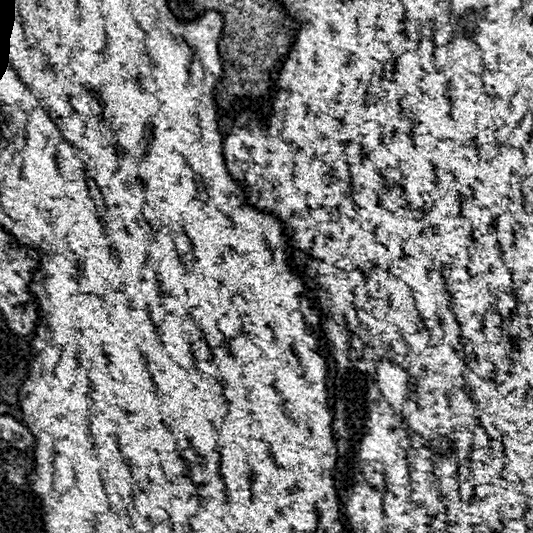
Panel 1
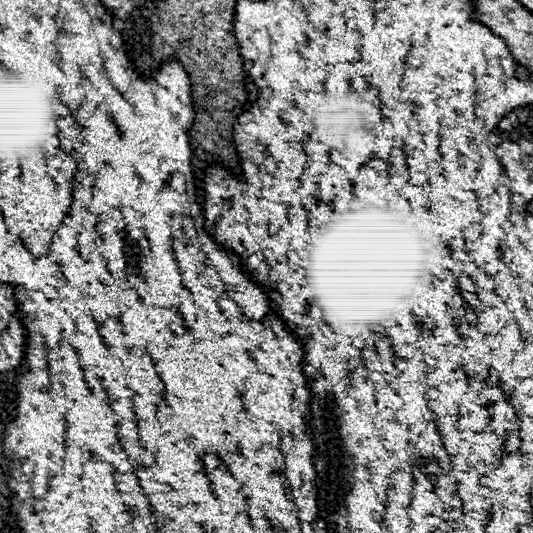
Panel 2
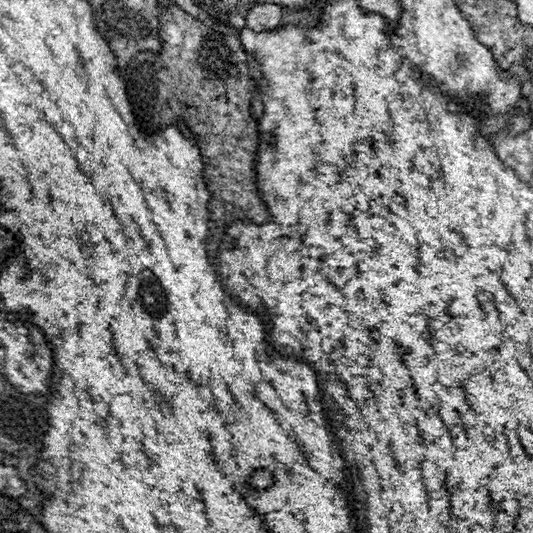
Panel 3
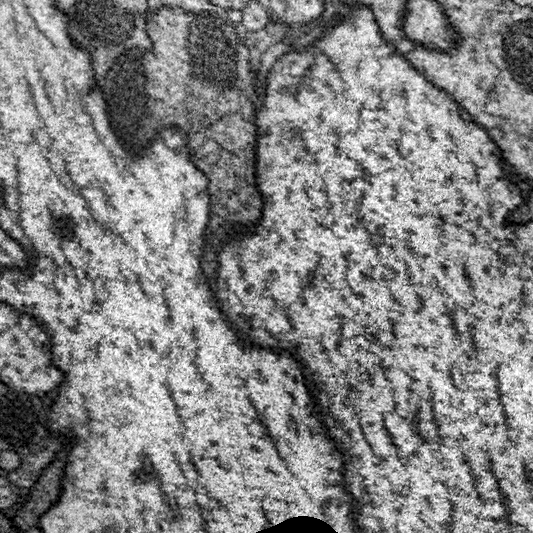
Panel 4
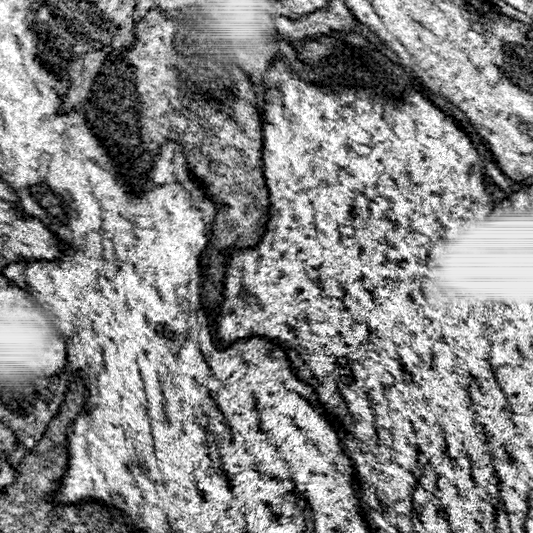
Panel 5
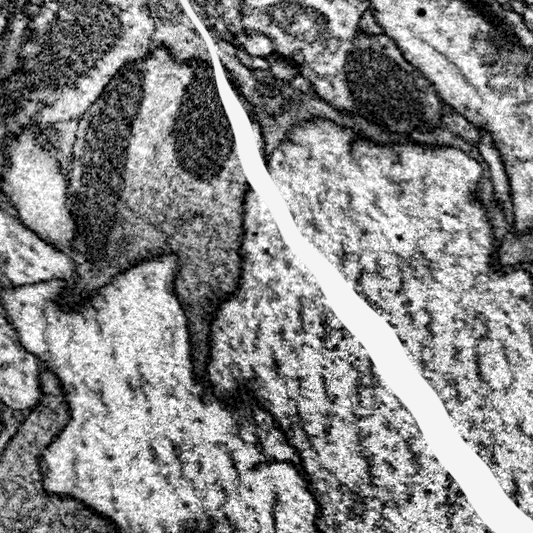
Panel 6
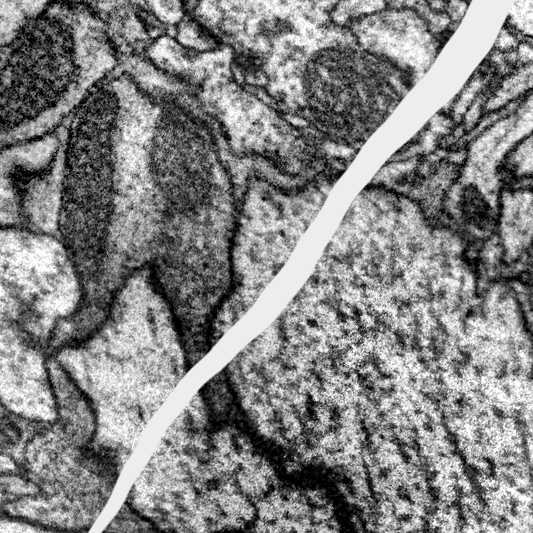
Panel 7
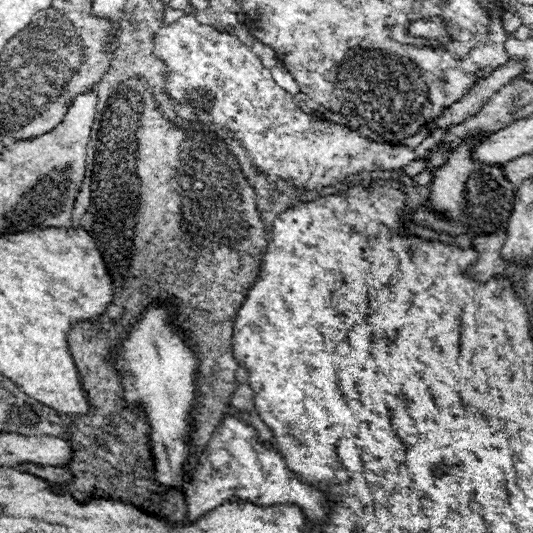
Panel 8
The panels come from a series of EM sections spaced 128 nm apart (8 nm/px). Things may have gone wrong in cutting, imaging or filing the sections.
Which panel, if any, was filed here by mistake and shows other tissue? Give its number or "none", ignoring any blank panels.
none

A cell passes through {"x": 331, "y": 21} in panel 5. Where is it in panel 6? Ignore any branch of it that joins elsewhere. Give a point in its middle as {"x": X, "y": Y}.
{"x": 369, "y": 25}

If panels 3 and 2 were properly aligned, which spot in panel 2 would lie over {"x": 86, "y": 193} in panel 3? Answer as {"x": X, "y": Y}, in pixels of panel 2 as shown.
{"x": 70, "y": 167}

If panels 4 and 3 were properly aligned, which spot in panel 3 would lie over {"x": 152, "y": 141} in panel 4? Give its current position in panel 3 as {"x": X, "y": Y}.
{"x": 158, "y": 159}

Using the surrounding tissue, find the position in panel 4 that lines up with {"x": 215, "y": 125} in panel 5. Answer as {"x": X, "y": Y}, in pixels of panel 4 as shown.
{"x": 215, "y": 144}

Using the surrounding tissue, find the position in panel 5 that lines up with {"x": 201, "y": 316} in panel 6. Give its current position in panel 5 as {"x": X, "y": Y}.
{"x": 217, "y": 292}

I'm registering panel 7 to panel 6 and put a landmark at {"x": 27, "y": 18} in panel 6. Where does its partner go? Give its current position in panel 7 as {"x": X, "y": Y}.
{"x": 2, "y": 43}

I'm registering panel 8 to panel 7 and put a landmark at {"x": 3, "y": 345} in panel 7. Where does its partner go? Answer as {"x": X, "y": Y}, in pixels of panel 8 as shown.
{"x": 22, "y": 326}

